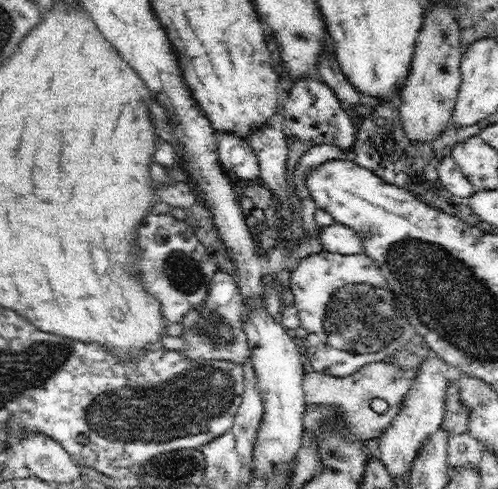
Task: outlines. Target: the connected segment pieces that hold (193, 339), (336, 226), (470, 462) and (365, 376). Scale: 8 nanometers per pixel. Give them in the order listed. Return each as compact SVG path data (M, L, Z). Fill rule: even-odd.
M217 269L203 305L188 311L181 322L184 333L183 354L190 360L231 361L242 365L251 356L251 346L240 321L245 299L232 274Z
M333 223L322 227L318 238L328 252L340 254L362 254L365 252L360 236L342 223Z
M470 433L452 435L448 438L447 459L450 468L473 468L479 470L482 444Z
M391 359L366 364L360 370L356 370L354 374L342 378L327 376L315 371L310 372L303 378L305 404L335 408L346 423L347 438L364 441L379 438L394 422L402 401L405 401L406 394L410 392L412 382L414 382L414 377L418 376L418 372L420 372L420 368L406 371L396 366ZM373 398L386 400L388 409L384 413L375 412L370 407L370 401Z

